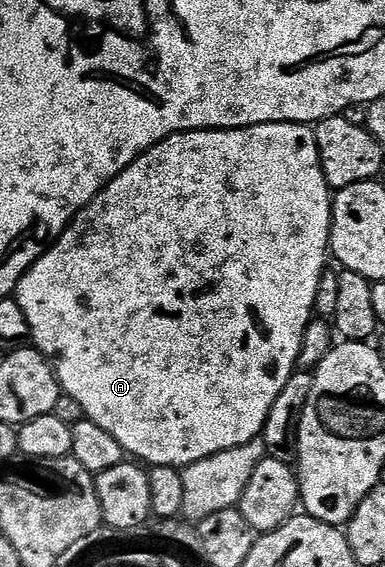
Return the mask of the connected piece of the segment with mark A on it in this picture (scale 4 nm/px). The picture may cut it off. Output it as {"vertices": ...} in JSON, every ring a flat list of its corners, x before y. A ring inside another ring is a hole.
{"vertices":[[276,123,273,125,254,125,253,127,245,127,244,129,190,129,188,133,174,133,173,135,169,135,163,141,158,141,153,148,145,150,145,152,125,171,118,173,118,175,71,220,71,224,67,226,67,230,59,234,59,238,56,239,54,245,23,274,23,278,20,279,17,286,17,300,21,311,25,311,25,319,29,319,31,341,33,342,34,348,38,349,44,357,53,362,55,377,59,381,60,390,62,390,66,396,77,399,77,403,81,403,81,411,83,412,84,418,93,423,97,423,97,427,105,427,105,431,109,431,109,435,113,435,113,439,117,439,117,443,121,443,124,454,131,456,132,453,133,456,140,457,140,459,135,458,140,462,148,461,148,463,143,462,148,466,173,465,176,467,186,467,206,457,217,455,226,449,241,447,245,443,254,441,262,434,263,424,267,421,269,411,273,407,277,395,281,395,281,387,285,387,285,383,289,380,292,373,296,372,299,364,299,352,301,351,303,336,307,330,308,323,313,319,319,280,323,278,323,271,328,268,329,265,332,204,333,190,325,179,325,171,321,167,321,159,319,158,319,148,317,147,315,130,311,125]]}

